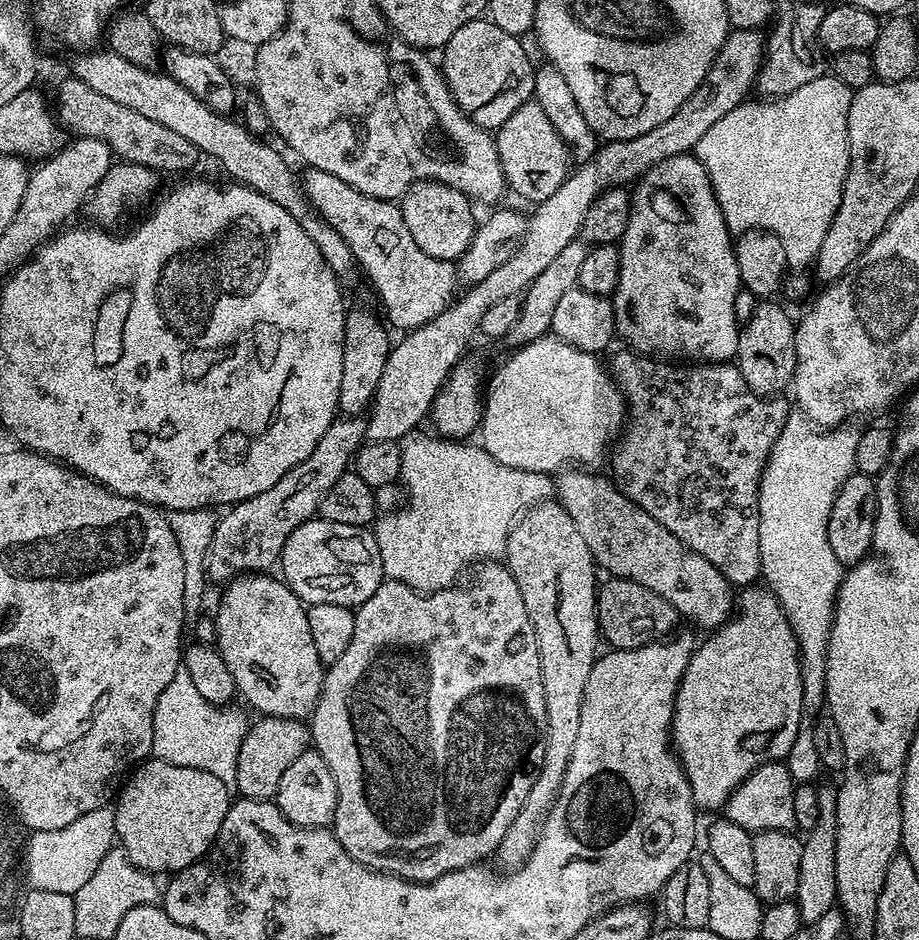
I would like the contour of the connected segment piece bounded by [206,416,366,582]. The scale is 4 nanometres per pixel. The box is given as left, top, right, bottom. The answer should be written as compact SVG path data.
M344 416L333 420L332 425L318 438L318 446L294 470L282 474L270 490L262 490L254 498L231 505L225 516L216 521L214 538L208 551L206 576L209 581L227 582L245 574L260 574L279 561L282 546L302 526L319 513L322 498L340 480L343 472L349 471L356 451L366 440L364 416Z

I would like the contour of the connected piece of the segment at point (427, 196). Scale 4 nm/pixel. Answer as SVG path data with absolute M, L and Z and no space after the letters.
M418 180L402 197L399 205L410 235L414 242L418 242L421 250L426 250L430 258L459 261L462 253L470 246L478 223L478 216L472 213L473 201L466 194L437 180Z

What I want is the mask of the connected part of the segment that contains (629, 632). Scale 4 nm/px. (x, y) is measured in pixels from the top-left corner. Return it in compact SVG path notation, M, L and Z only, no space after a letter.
M608 578L599 585L596 594L596 617L600 623L600 635L609 640L616 650L640 648L644 644L654 644L671 637L677 631L678 613L666 598L654 594L654 590L646 590L646 586L638 586L638 582Z

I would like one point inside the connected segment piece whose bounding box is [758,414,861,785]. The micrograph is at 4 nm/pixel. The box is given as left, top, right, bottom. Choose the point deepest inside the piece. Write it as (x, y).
(807, 466)

